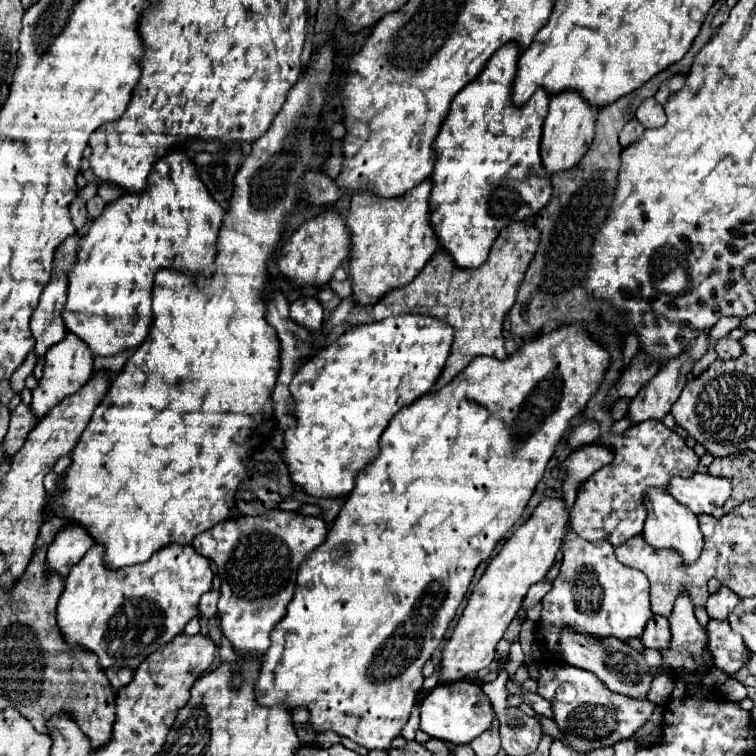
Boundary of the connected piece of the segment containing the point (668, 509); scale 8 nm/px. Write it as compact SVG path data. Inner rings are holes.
M650 489L646 493L646 509L648 509L648 519L644 523L644 531L642 537L656 549L674 549L680 553L682 565L692 565L694 561L698 561L702 549L704 549L704 537L700 533L700 523L698 517L686 509L684 505L680 505L674 497L670 497L670 493L660 491L660 489Z

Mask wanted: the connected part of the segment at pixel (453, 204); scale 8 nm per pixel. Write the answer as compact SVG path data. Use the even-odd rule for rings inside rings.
M516 41L506 43L500 51L496 51L486 63L480 77L468 83L452 101L450 113L438 133L436 139L436 165L432 171L432 195L430 195L430 215L440 245L450 251L454 263L462 269L480 267L488 251L500 233L500 229L508 227L514 221L522 221L524 217L536 215L544 205L548 205L552 197L550 175L540 161L540 137L542 123L548 113L550 95L546 89L536 89L530 101L524 105L514 105L510 101L516 63L520 57L520 47Z

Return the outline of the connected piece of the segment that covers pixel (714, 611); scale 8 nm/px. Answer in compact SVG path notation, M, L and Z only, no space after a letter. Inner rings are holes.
M720 587L714 595L710 595L710 599L706 601L706 611L712 619L726 619L728 613L738 605L740 597L736 597L736 593L732 593L732 589L728 587Z

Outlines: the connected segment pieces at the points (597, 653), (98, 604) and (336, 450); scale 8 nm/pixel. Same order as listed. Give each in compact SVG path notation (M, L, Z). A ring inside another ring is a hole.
M560 629L560 645L558 645L564 663L586 669L594 673L604 685L616 693L636 697L636 699L646 699L646 693L650 689L652 677L648 671L648 665L644 657L626 645L624 641L616 641L616 637L588 637L582 633L576 633L574 629Z
M94 543L88 553L70 569L70 575L66 577L64 593L58 601L58 627L66 641L72 645L80 645L82 649L88 649L98 655L100 667L130 667L136 669L150 653L162 649L166 643L170 643L178 633L182 633L184 625L198 617L198 599L202 593L210 591L212 585L212 569L210 559L202 557L192 549L192 545L178 545L170 543L162 549L158 549L152 559L140 565L130 565L118 569L108 569L104 565L104 545Z
M404 315L404 317L388 317L384 321L374 321L374 323L366 323L366 325L354 325L350 327L346 333L342 333L338 339L334 339L330 345L326 345L322 351L318 351L316 355L312 355L296 373L296 377L290 383L290 393L292 393L292 413L298 417L298 425L288 429L284 433L284 461L288 463L288 469L292 473L292 481L302 487L306 493L314 495L314 497L346 497L352 489L354 489L354 481L356 481L356 473L360 473L360 469L364 469L368 463L372 463L376 459L376 455L380 455L378 449L378 441L384 433L384 429L388 427L390 419L408 403L412 403L414 399L418 399L420 395L428 393L434 383L438 381L450 347L452 347L452 339L454 339L454 329L450 325L444 325L442 321L436 321L436 317L424 317L424 315Z

